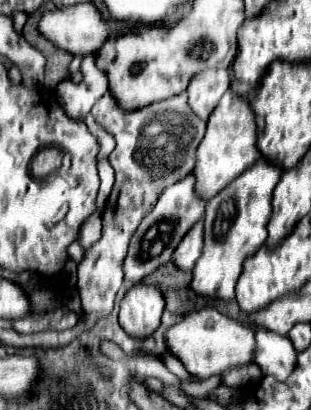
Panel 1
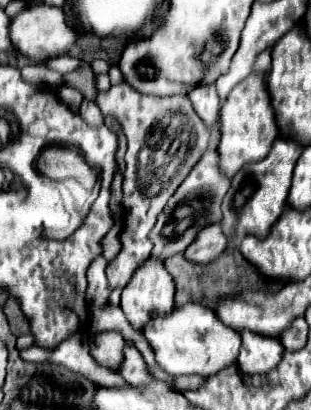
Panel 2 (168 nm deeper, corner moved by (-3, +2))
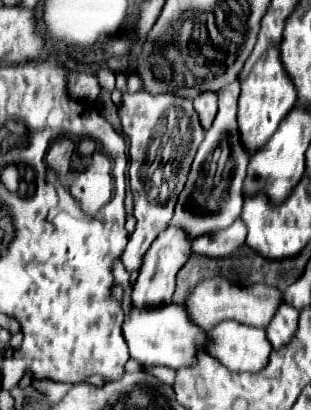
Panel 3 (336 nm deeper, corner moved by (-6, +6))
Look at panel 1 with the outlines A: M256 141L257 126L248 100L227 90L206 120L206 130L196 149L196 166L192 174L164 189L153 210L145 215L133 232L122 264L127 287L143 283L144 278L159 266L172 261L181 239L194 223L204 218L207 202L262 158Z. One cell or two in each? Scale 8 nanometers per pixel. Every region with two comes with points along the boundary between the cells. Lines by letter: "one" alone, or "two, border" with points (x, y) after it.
A: two, border (192, 174), (194, 178), (193, 191), (207, 201)

